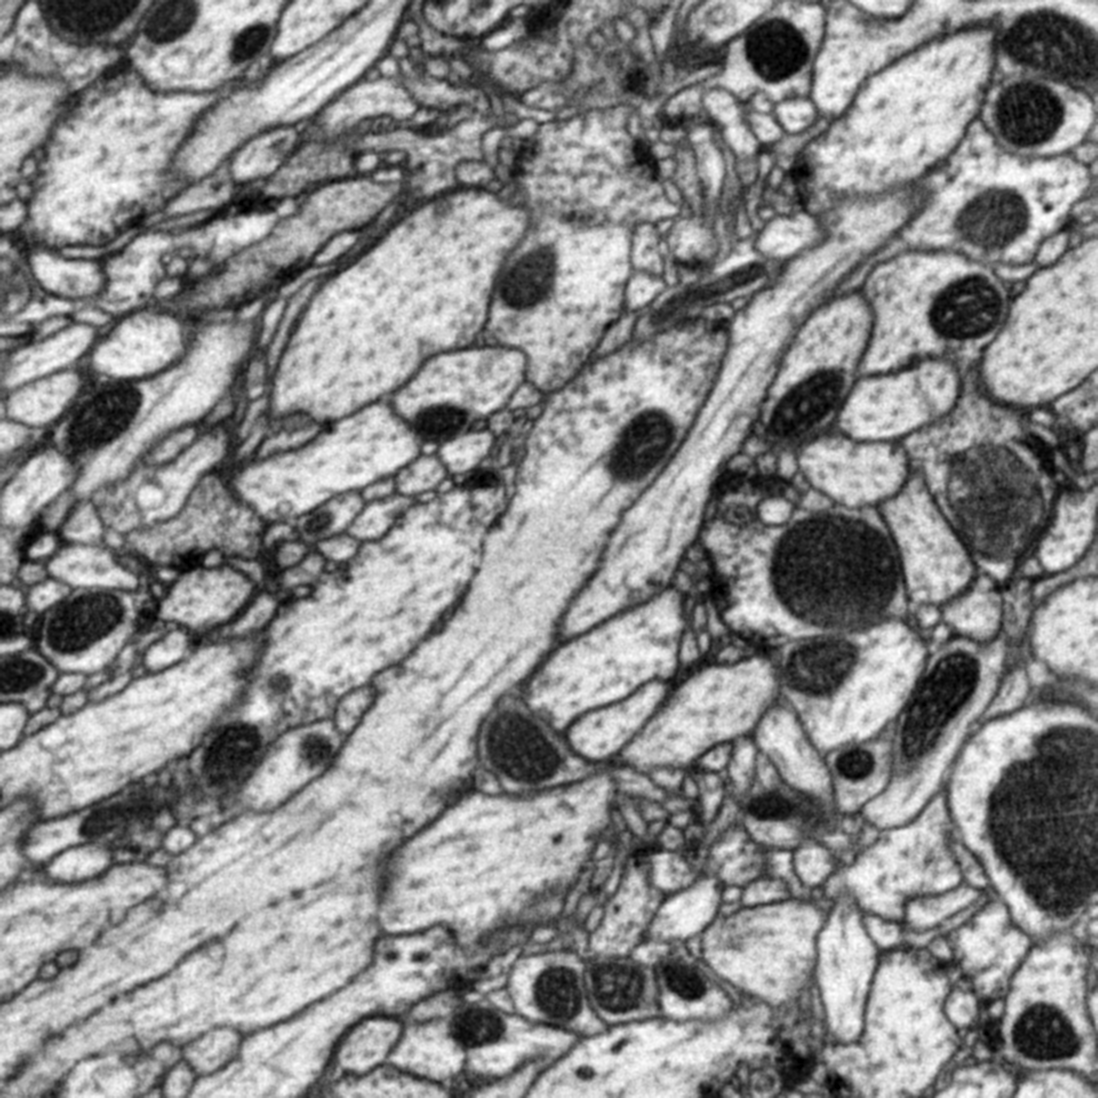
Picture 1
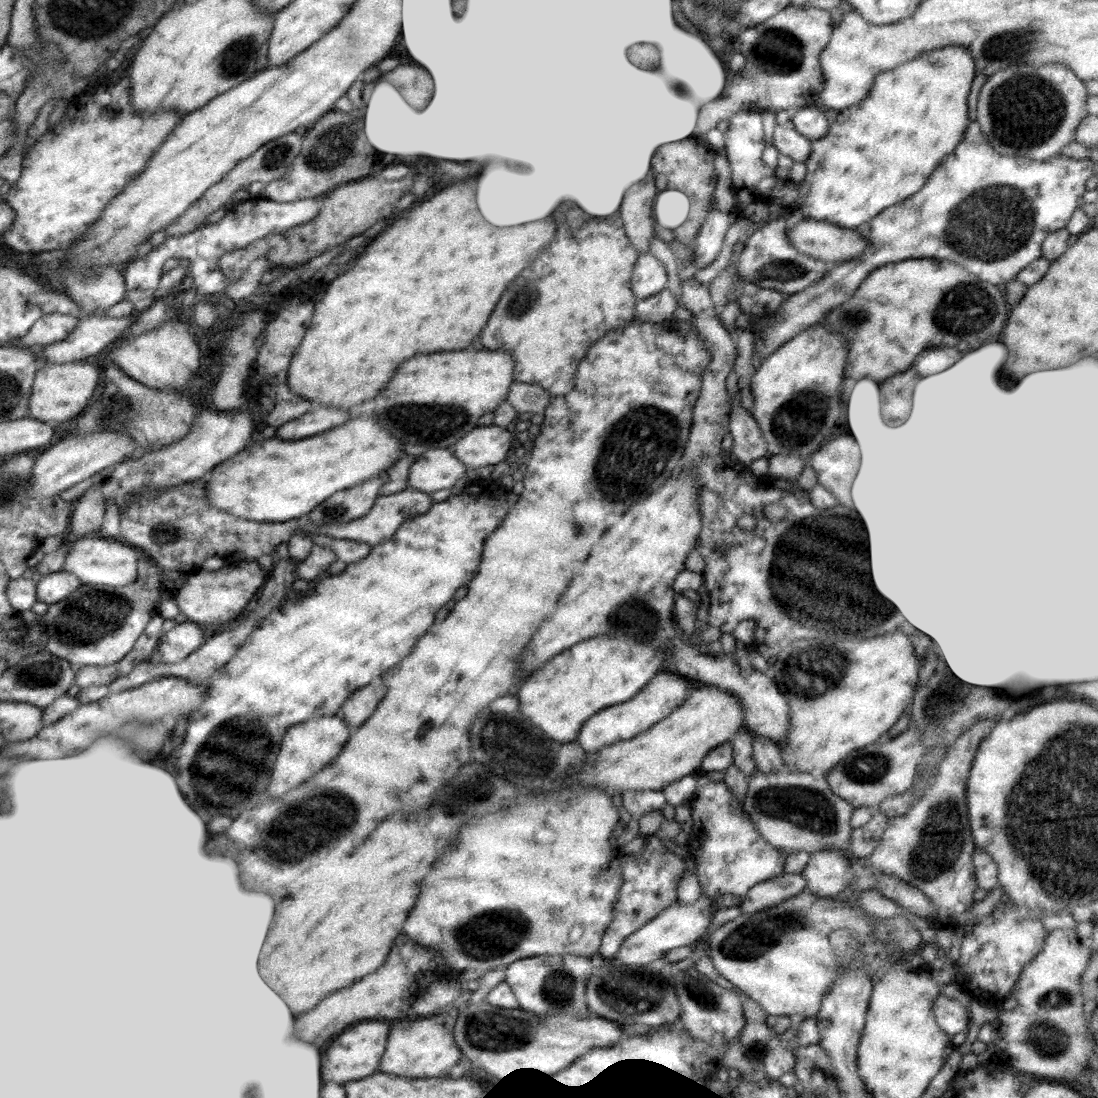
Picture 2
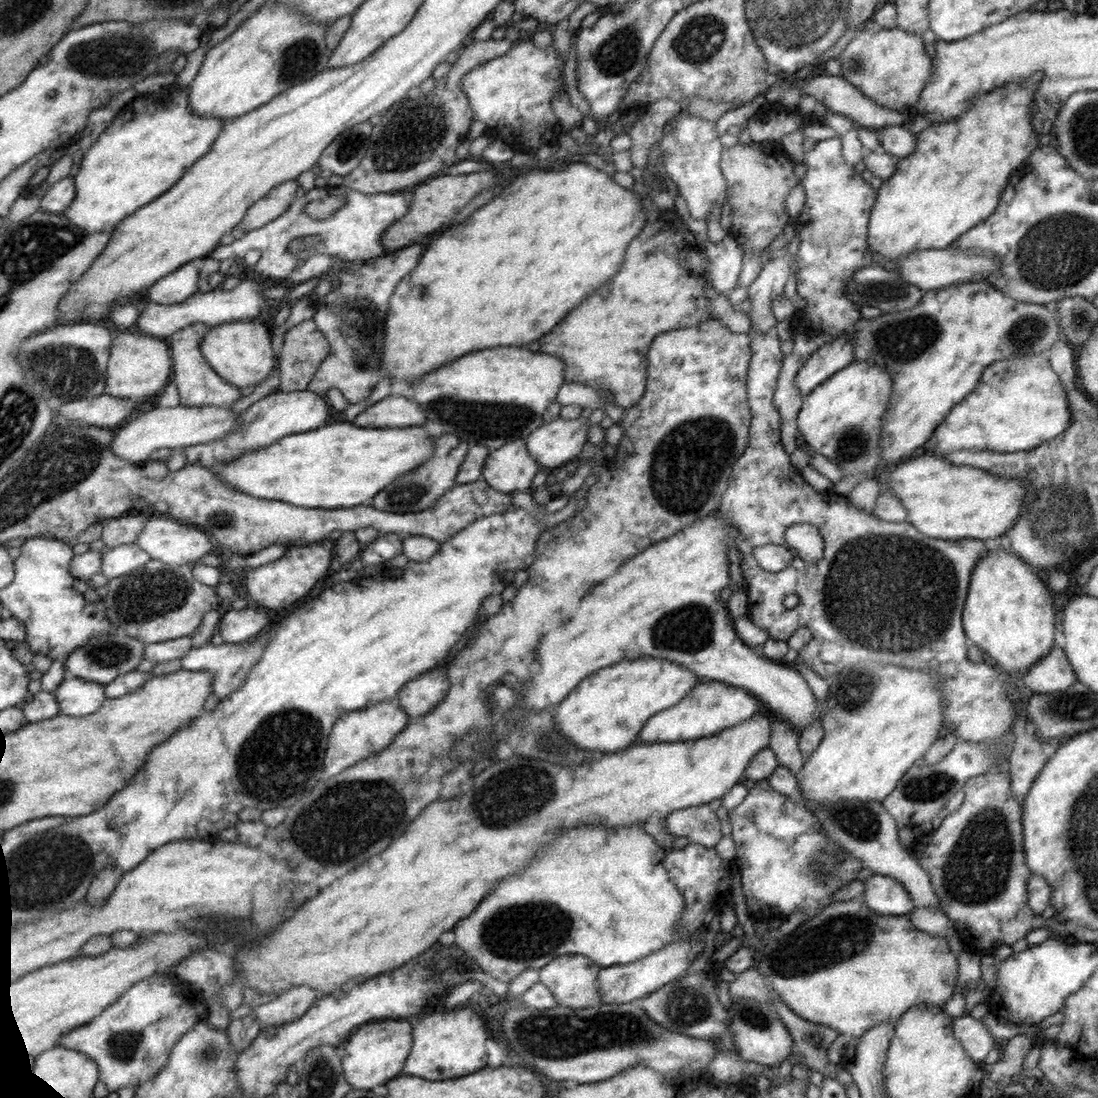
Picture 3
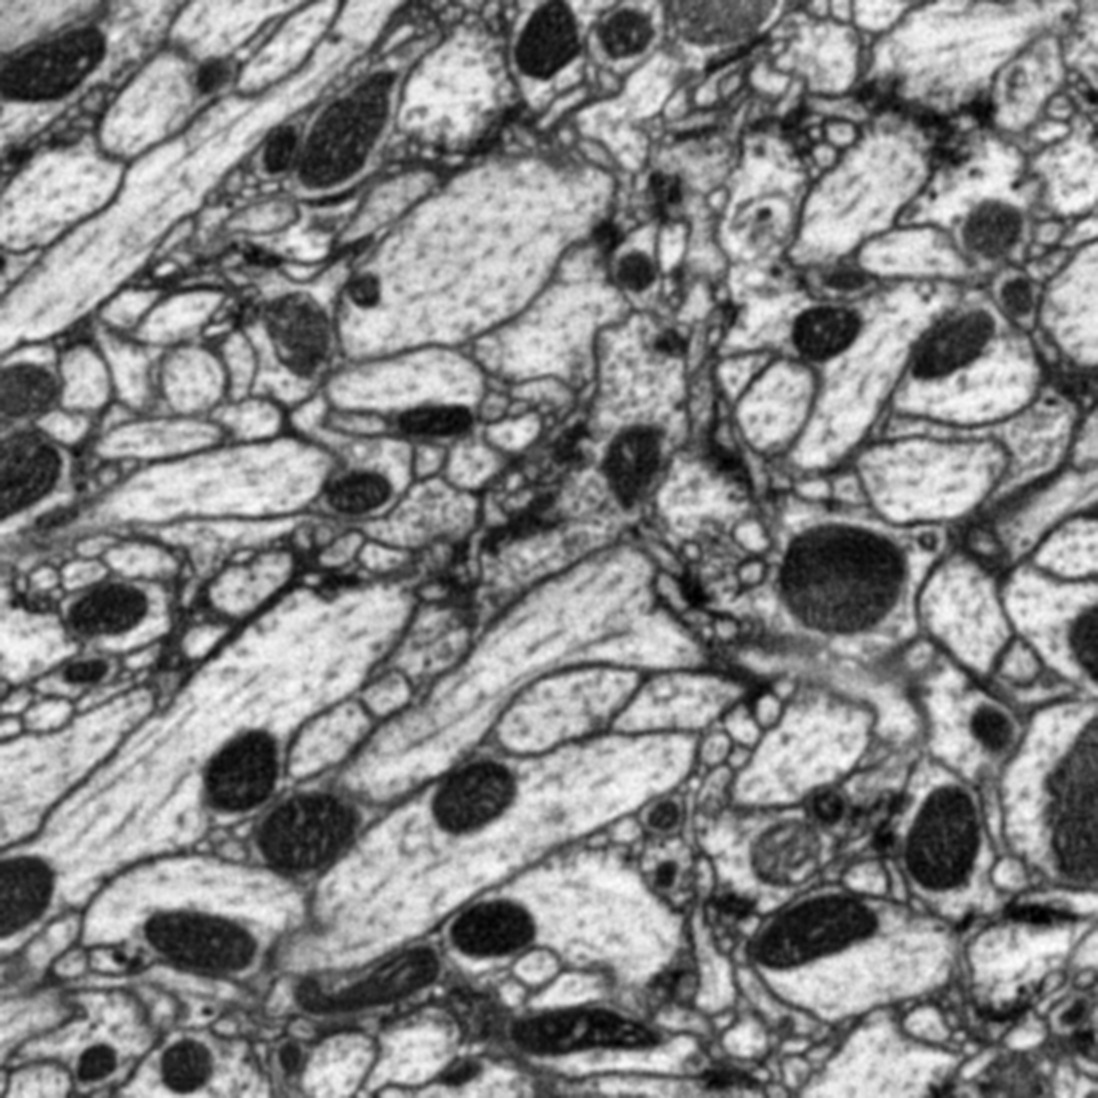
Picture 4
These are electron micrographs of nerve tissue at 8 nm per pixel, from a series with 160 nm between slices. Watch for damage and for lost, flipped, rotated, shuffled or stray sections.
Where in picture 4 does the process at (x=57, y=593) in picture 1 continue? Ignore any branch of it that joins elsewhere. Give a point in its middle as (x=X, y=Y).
(x=76, y=574)

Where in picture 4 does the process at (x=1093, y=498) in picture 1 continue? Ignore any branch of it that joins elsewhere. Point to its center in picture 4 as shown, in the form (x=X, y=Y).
(x=1082, y=547)

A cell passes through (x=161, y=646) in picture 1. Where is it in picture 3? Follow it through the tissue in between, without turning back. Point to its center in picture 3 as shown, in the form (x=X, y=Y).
(x=237, y=626)

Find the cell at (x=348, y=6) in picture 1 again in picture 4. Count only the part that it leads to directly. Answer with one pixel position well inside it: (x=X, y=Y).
(x=282, y=54)

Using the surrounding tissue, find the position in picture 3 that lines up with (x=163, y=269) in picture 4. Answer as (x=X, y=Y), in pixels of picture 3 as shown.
(x=230, y=254)

